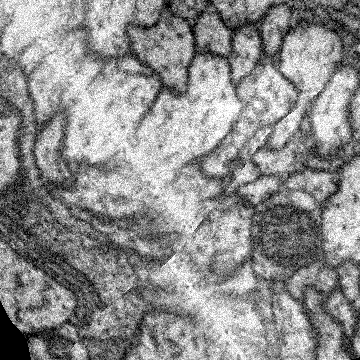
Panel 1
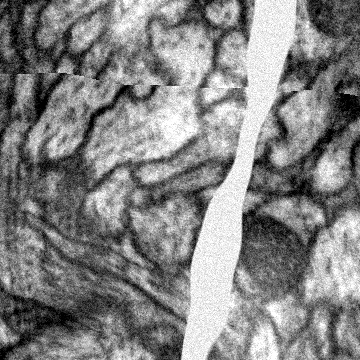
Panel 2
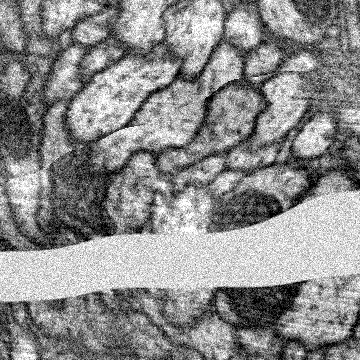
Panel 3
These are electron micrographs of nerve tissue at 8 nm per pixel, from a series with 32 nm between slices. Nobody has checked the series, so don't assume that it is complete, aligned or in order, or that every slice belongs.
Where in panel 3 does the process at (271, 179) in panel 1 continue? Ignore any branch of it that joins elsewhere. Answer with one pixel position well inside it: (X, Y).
(227, 181)

